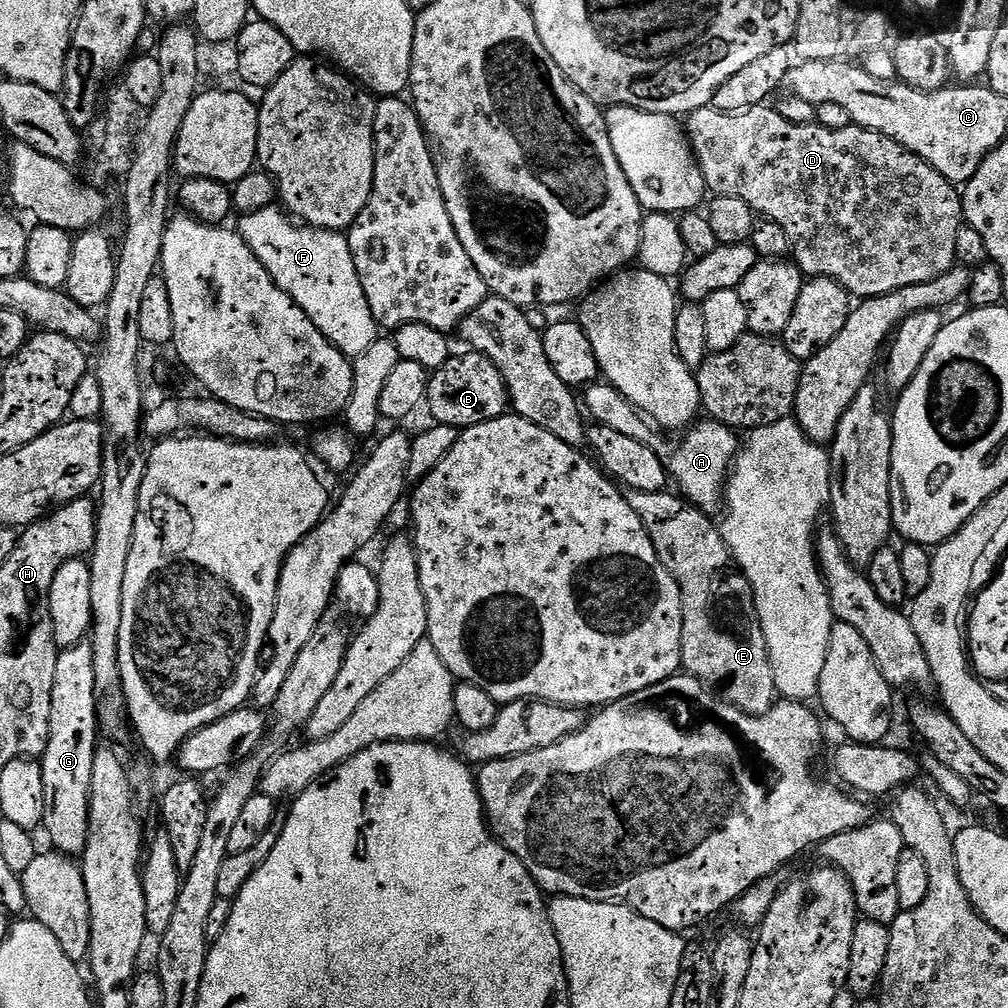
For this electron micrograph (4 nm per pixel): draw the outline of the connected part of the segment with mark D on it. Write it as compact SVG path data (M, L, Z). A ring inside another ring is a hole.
M709 106L688 113L686 135L692 151L696 154L705 189L712 196L742 198L742 202L746 202L746 206L750 206L757 217L778 222L778 226L786 230L786 238L790 238L791 259L799 266L805 277L821 276L833 280L846 289L849 297L867 298L889 296L894 290L902 290L906 286L918 286L918 282L930 282L939 276L947 277L948 271L954 266L957 267L958 230L960 225L965 223L964 201L957 185L951 184L945 176L938 174L938 170L934 170L922 158L918 158L913 152L882 134L871 132L869 128L855 126L830 130L818 123L795 124L784 118L772 106L748 108L745 112L720 112L717 108Z

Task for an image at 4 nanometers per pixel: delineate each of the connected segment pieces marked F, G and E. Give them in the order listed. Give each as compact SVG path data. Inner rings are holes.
M280 206L250 212L241 215L239 219L240 237L246 242L246 246L250 246L258 262L262 262L266 274L270 274L272 281L303 310L306 318L310 318L310 322L314 322L318 330L322 330L324 337L341 354L355 358L362 355L369 346L374 346L378 338L378 325L374 314L370 314L370 302L366 302L366 290L362 290L360 275L354 266L354 254L350 254L348 237L344 232L301 226Z
M91 643L75 644L63 649L56 657L54 666L54 690L50 694L50 730L44 755L39 757L42 770L42 786L46 790L46 810L43 831L48 831L48 840L53 849L73 858L79 857L88 837L90 814L90 782L94 774L94 758L98 747L98 693L94 678L94 650Z
M624 488L623 493L630 510L634 510L638 518L642 518L642 526L646 526L646 534L650 534L650 542L654 542L654 550L662 566L666 566L674 582L678 582L684 611L680 651L683 671L709 689L715 690L728 703L743 712L749 712L751 716L766 714L778 696L774 686L774 670L770 666L770 654L766 646L766 634L762 634L750 582L743 572L734 566L732 552L726 546L713 517L695 504L688 503L683 495L671 496L671 491L668 490L647 492Z

